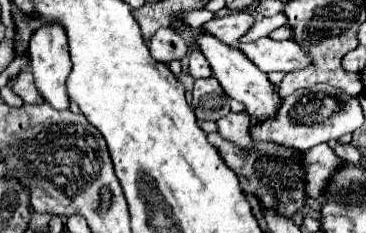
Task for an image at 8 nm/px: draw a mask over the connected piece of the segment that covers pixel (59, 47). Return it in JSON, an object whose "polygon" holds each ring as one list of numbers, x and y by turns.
{"polygon":[[43,24,29,42,29,62,35,76,35,84,41,92,41,96,55,108,55,110,67,110,69,108,69,96,65,92,65,80,69,76,71,60,69,60,69,44,65,30,61,24]]}

